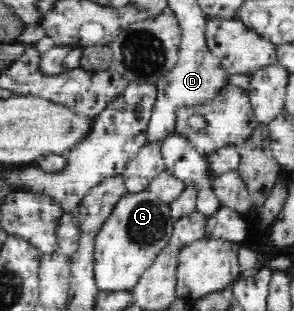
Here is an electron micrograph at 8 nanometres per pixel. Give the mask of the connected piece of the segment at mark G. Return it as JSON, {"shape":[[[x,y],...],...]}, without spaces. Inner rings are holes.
{"shape":[[[150,191],[127,194],[119,200],[94,241],[94,280],[100,292],[131,292],[155,258],[172,241],[175,218],[170,206]]]}

